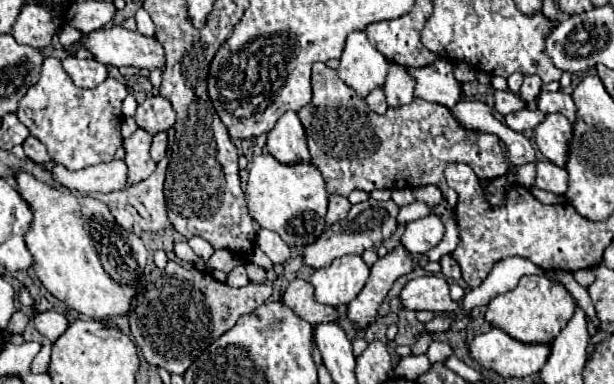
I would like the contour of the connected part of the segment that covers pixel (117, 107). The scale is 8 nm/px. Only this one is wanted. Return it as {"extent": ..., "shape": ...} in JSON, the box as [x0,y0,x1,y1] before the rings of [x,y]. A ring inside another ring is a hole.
{"extent":[17,58,127,170],"shape":[[[45,58],[39,82],[33,84],[21,98],[17,118],[29,128],[31,136],[47,146],[49,156],[69,170],[81,170],[93,164],[111,162],[115,150],[121,146],[121,102],[127,88],[115,78],[107,78],[99,86],[85,90],[77,88],[63,70],[59,58]]]}

